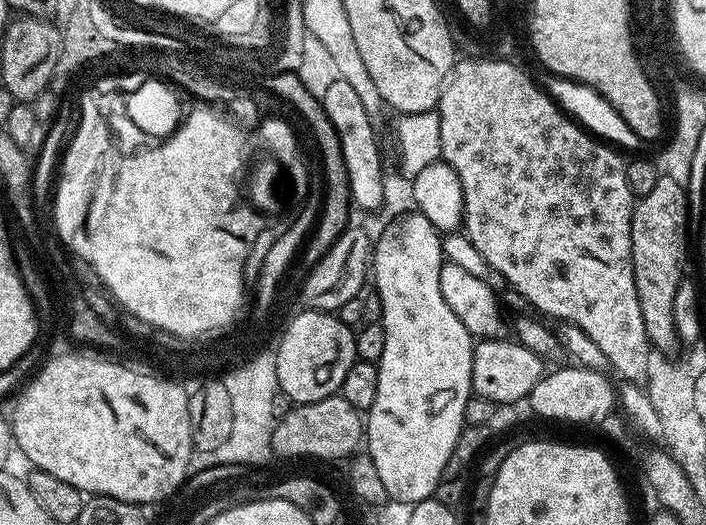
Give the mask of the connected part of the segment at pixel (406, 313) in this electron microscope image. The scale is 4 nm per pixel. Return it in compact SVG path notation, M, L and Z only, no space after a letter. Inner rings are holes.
M418 210L404 212L401 216L396 216L380 232L380 237L375 237L374 247L371 249L370 272L374 277L376 275L376 284L374 290L381 298L382 314L380 323L386 330L386 350L378 362L378 398L374 398L374 406L368 409L366 413L366 455L377 467L378 475L382 478L382 483L388 491L389 497L393 501L419 504L421 500L433 499L435 488L440 480L444 479L446 462L450 462L450 454L454 454L454 446L458 442L461 432L466 425L464 415L466 414L466 402L472 397L472 349L474 347L474 337L468 332L466 326L459 320L457 314L450 310L446 304L446 299L442 298L441 287L439 286L439 270L441 264L445 262L444 252L441 248L441 233Z

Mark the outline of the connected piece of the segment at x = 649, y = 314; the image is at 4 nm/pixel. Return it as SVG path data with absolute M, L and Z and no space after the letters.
M662 174L653 189L633 205L631 216L631 262L643 326L649 343L665 354L675 353L680 344L673 326L673 308L674 295L686 276L688 198L685 191L685 185Z

